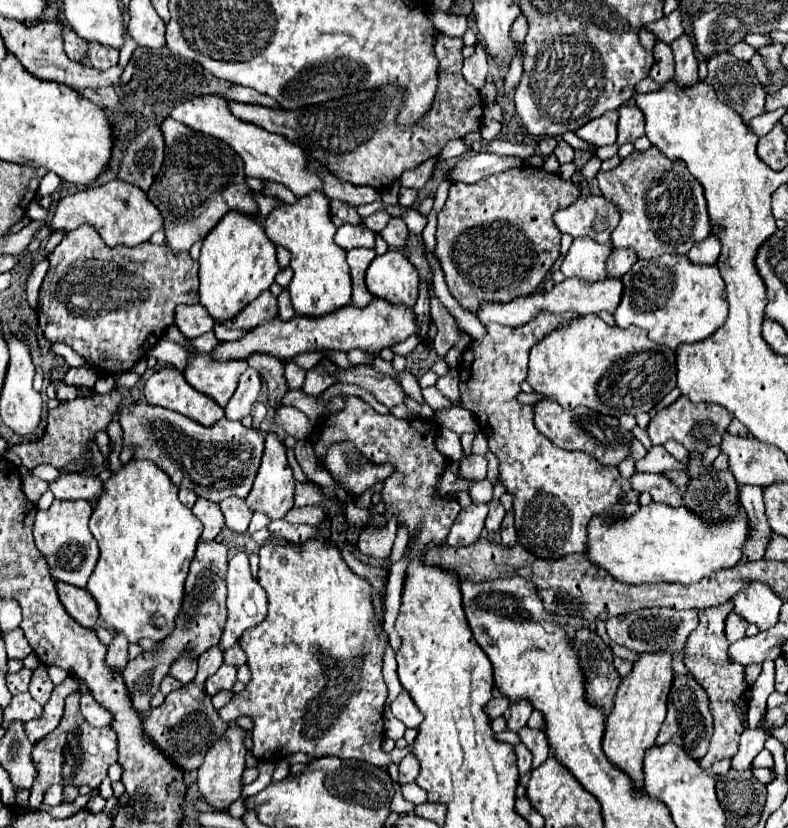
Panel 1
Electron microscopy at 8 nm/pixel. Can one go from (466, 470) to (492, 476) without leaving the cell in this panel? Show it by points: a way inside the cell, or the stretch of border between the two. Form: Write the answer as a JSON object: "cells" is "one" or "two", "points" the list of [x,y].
{"cells":"two","points":[[484,455],[488,461],[488,473],[486,477],[487,482]]}

